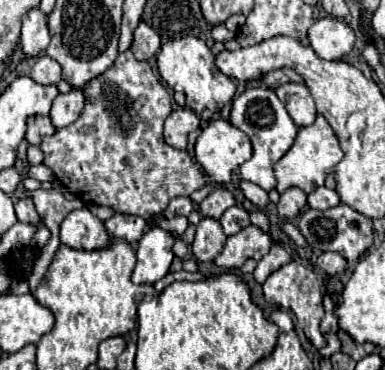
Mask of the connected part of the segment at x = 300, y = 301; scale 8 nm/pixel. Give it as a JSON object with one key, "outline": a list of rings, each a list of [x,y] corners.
{"outline":[[[290,261],[284,265],[284,268],[275,271],[266,279],[262,284],[262,290],[264,298],[268,303],[287,308],[294,312],[294,316],[298,320],[298,326],[304,330],[304,334],[308,336],[308,340],[316,348],[322,348],[326,344],[322,332],[320,332],[320,320],[324,316],[322,290],[320,290],[320,284],[318,284],[318,280],[316,280],[316,276],[314,276],[312,270],[304,268],[298,262]]]}

